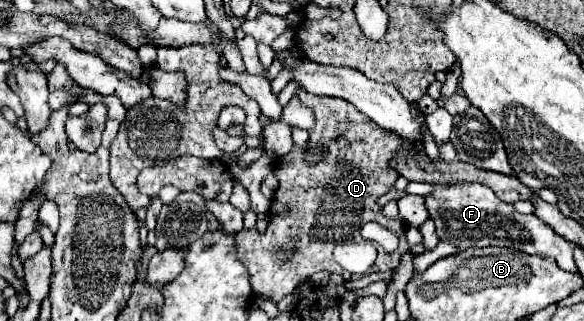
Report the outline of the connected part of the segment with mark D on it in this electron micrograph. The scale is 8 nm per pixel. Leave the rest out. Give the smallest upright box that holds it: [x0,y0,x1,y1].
[237,91,413,303]

